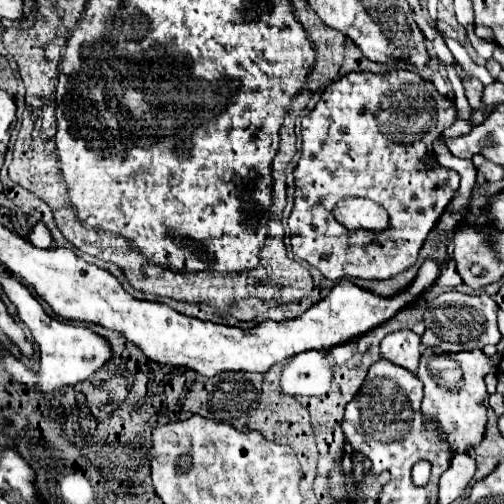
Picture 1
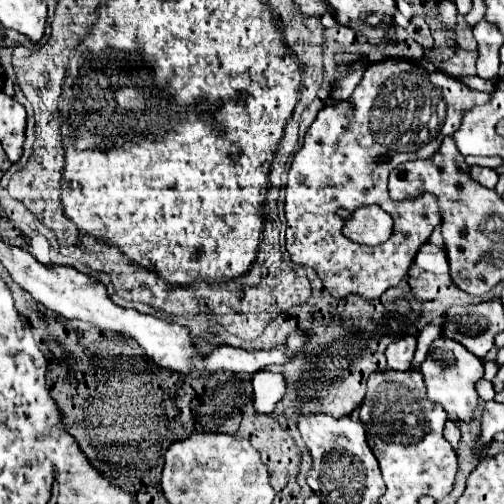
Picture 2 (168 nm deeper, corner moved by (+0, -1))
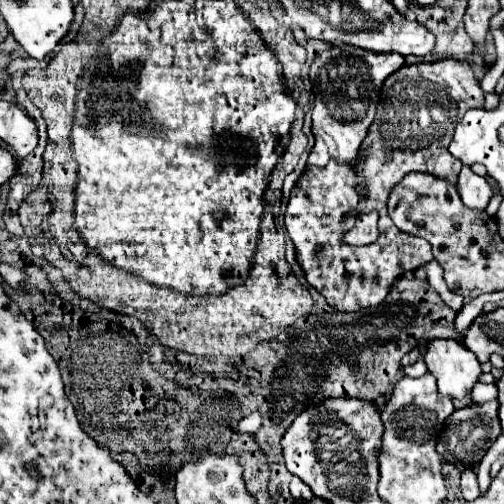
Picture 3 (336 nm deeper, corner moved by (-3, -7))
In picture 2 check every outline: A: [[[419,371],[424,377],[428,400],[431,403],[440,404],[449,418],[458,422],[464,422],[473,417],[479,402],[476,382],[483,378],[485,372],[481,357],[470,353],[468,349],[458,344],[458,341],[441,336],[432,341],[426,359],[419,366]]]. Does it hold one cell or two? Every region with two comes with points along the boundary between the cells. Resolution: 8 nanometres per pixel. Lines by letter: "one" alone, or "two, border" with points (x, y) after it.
A: one

